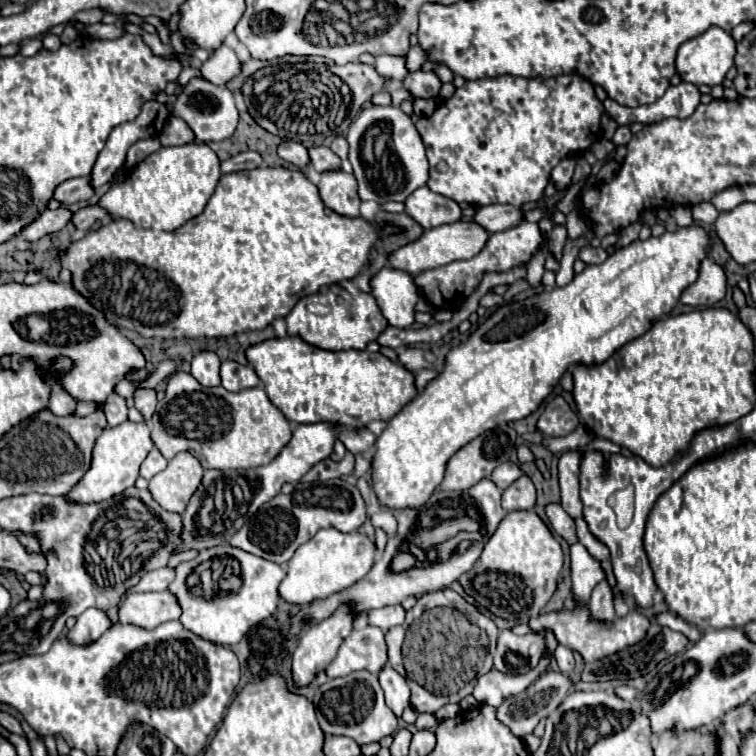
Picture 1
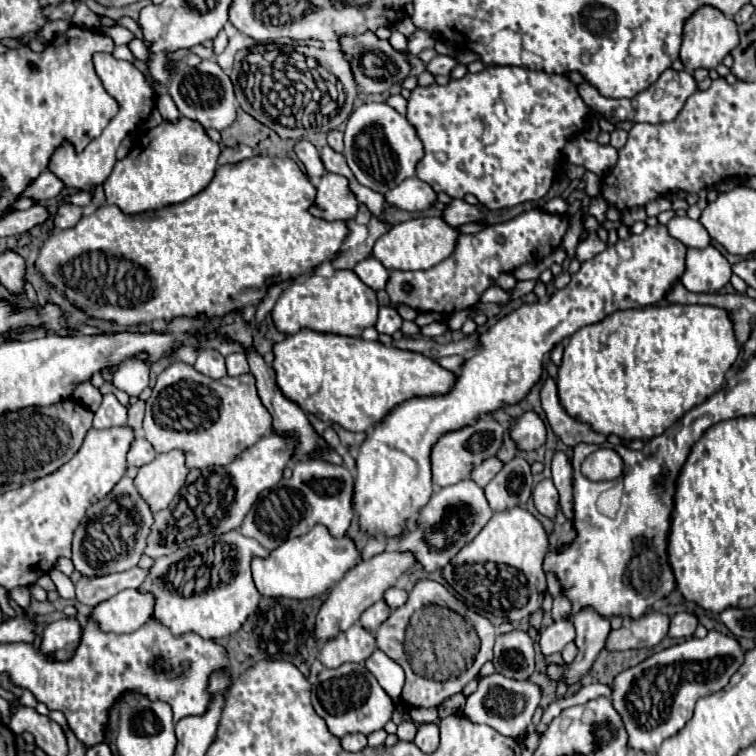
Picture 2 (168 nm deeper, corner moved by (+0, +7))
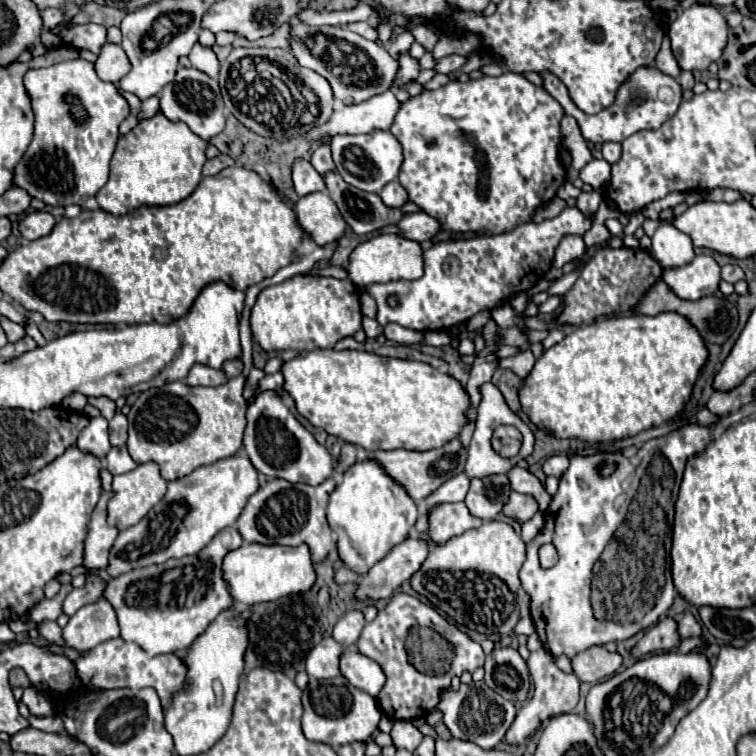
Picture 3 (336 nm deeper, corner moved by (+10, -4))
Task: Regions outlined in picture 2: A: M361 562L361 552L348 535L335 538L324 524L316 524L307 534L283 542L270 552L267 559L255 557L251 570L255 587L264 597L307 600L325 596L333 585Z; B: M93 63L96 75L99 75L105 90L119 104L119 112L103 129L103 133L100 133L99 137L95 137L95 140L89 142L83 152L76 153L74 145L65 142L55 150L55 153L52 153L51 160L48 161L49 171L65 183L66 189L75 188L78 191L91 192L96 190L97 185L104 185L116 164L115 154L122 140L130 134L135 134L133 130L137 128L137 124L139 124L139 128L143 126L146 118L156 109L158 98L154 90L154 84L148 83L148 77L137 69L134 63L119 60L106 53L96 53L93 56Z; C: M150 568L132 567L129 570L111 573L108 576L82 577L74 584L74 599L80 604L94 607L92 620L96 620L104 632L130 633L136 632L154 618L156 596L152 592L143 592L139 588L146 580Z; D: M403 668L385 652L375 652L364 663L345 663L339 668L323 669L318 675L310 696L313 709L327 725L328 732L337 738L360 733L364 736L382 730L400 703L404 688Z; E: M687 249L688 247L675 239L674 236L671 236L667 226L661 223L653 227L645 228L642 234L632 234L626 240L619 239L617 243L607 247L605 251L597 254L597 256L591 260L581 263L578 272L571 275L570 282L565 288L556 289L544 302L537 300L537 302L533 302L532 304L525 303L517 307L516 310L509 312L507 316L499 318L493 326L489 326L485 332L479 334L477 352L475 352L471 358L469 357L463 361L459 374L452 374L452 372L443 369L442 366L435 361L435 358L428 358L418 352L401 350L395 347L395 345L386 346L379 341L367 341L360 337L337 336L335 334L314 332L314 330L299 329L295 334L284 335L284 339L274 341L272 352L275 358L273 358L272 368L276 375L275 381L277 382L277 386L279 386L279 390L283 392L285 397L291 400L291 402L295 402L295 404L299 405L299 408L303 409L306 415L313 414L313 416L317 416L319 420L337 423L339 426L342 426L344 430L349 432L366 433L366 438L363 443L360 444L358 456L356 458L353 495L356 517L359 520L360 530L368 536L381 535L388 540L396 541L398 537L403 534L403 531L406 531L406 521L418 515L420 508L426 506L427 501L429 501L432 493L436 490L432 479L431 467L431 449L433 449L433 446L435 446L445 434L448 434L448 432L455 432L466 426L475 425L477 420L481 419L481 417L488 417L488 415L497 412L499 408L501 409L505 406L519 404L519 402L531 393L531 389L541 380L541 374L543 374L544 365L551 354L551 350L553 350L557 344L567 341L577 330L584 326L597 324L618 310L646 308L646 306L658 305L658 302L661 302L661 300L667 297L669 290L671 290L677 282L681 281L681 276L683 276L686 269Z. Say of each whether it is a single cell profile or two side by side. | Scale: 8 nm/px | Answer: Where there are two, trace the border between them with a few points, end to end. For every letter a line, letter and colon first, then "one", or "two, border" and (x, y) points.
A: one
B: one
C: two, border (138, 589), (123, 589), (93, 606)
D: two, border (364, 662), (366, 669), (396, 704)
E: two, border (456, 374), (453, 383), (444, 393), (409, 397), (395, 405), (365, 432)

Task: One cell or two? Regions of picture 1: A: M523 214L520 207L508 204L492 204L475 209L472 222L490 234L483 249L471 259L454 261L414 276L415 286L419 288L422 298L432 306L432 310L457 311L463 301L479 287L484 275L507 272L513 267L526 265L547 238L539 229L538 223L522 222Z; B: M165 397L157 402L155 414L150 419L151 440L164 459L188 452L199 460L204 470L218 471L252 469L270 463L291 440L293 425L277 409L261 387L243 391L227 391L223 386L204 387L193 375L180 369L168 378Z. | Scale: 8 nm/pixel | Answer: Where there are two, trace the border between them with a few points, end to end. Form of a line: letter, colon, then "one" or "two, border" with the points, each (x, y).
A: two, border (522, 222), (507, 227), (504, 230), (489, 233)
B: one

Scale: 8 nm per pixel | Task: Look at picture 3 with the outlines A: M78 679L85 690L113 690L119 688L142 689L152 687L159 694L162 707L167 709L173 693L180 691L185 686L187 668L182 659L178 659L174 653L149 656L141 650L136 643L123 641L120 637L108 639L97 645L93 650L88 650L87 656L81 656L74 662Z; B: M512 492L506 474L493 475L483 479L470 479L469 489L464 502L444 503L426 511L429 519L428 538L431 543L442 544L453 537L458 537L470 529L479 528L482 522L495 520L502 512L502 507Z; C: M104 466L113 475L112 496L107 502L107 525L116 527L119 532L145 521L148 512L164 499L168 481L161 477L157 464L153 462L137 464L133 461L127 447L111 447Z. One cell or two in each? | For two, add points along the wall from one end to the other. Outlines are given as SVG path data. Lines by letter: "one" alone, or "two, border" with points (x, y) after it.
A: one
B: two, border (464, 501), (466, 508), (482, 521)
C: two, border (137, 464), (131, 470), (113, 476)

